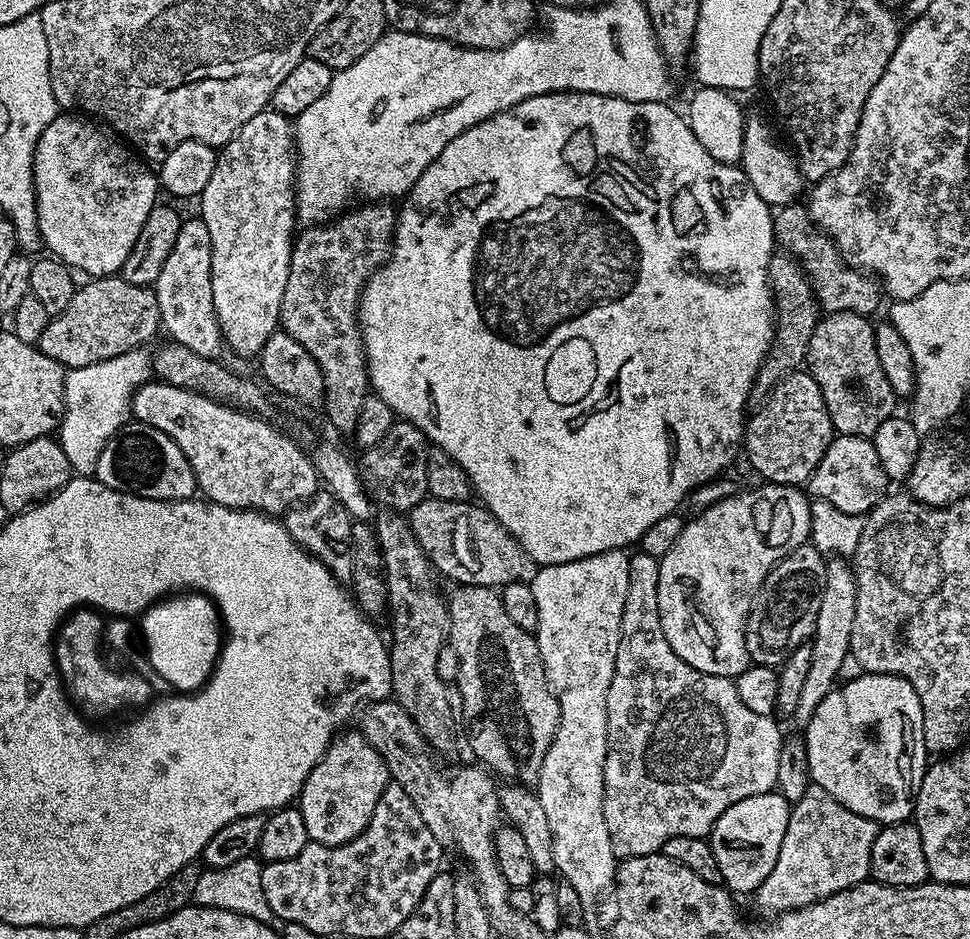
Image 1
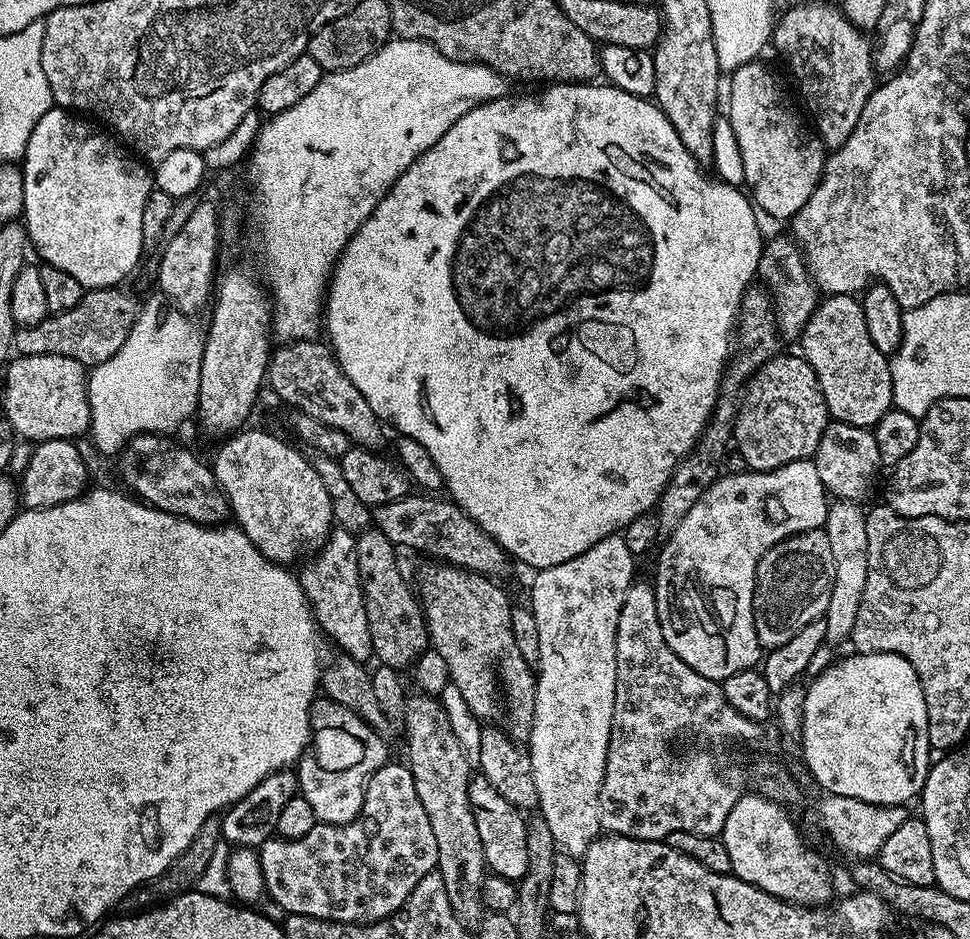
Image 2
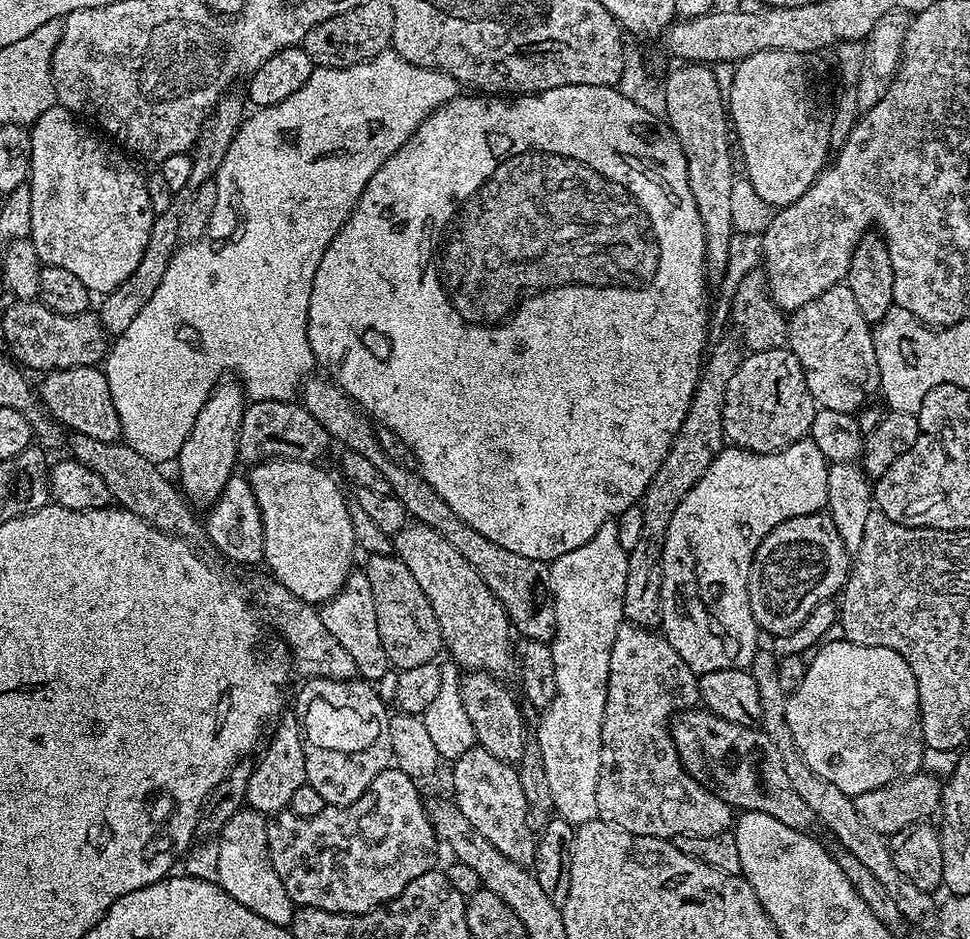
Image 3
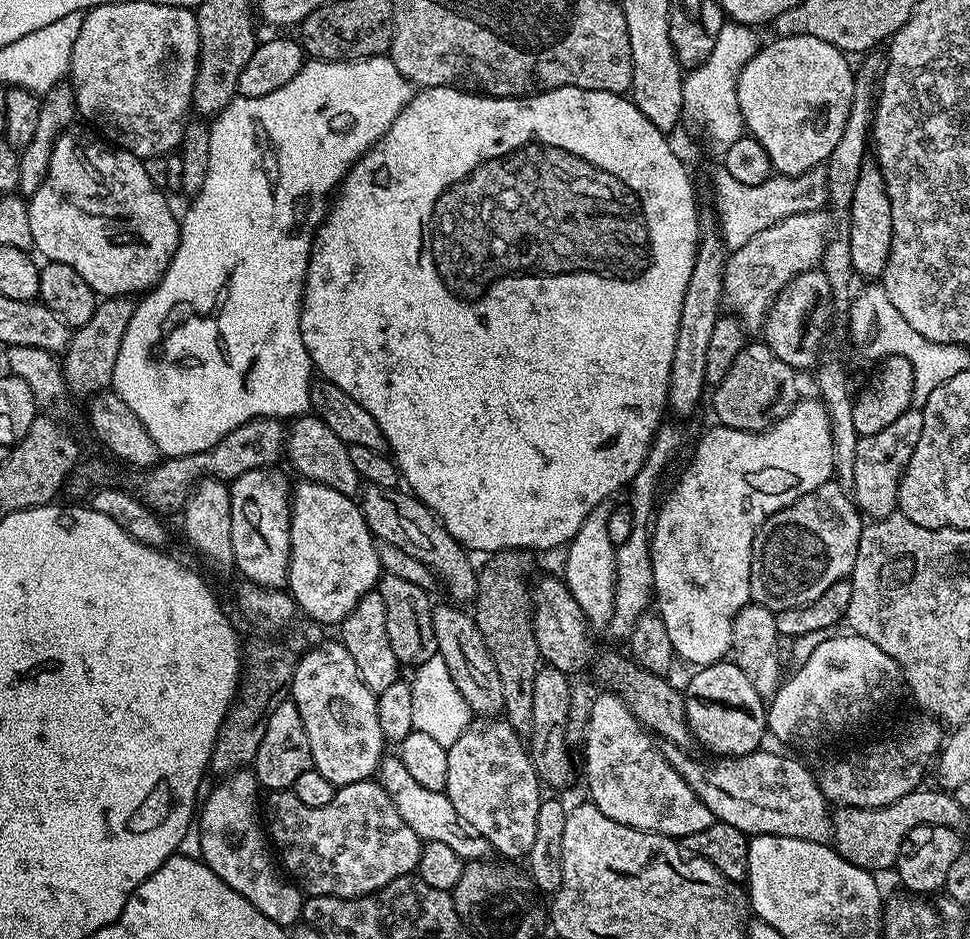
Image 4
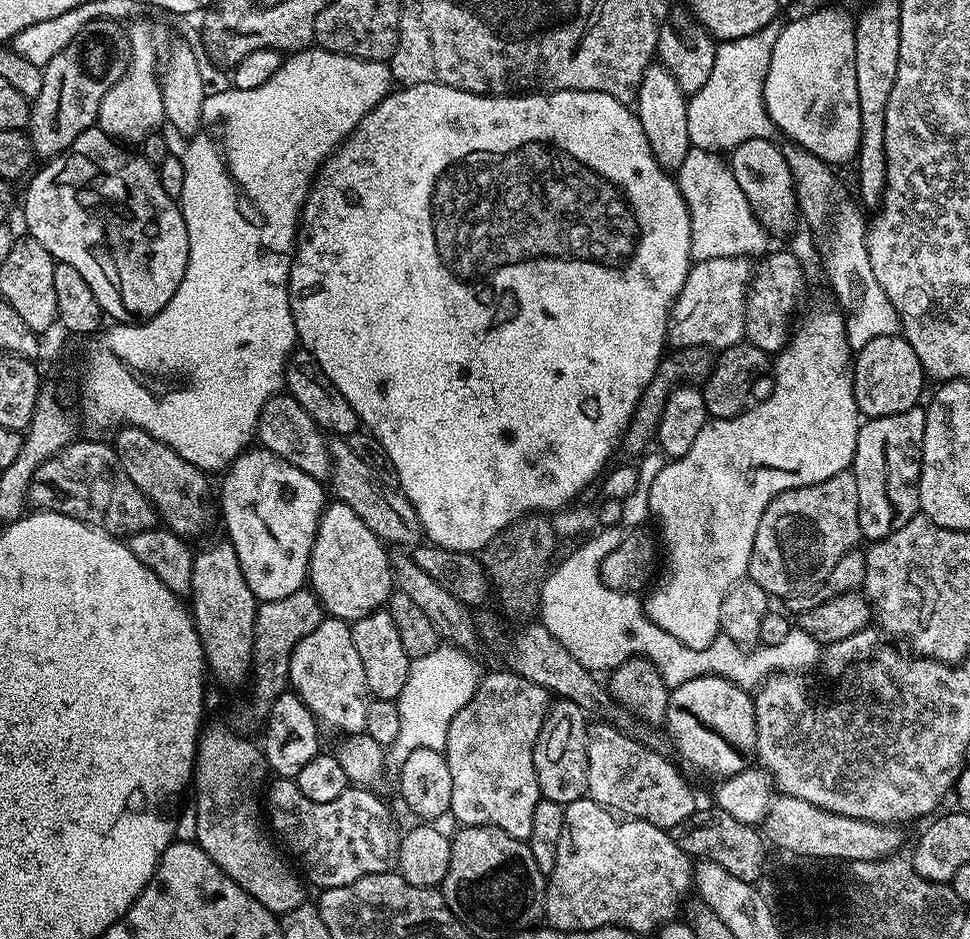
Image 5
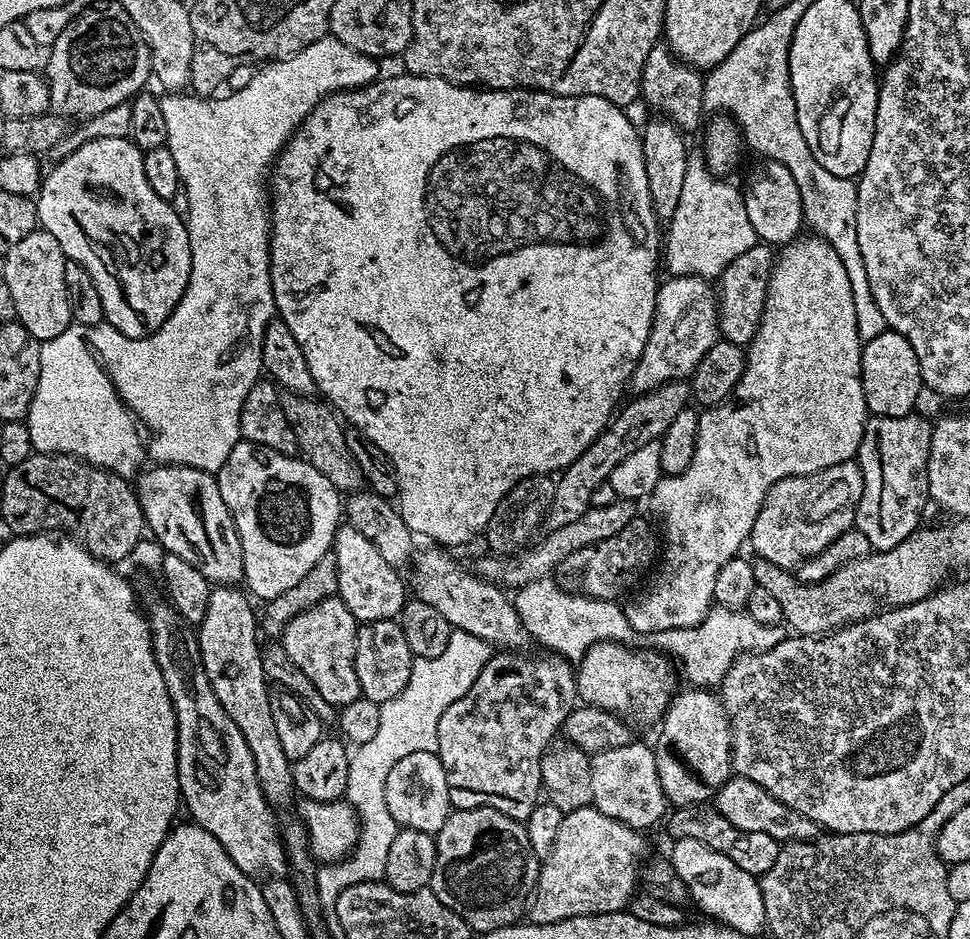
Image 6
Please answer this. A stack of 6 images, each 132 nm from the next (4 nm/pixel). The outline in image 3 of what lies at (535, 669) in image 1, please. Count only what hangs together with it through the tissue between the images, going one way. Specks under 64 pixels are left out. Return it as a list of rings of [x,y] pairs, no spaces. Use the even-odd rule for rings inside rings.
[[[409,523],[394,537],[394,552],[406,562],[410,574],[422,586],[422,594],[430,598],[434,606],[434,618],[438,618],[443,647],[461,669],[501,674],[514,664],[514,629],[508,623],[508,615],[498,598],[478,578],[478,570],[442,538],[433,528],[424,524]]]

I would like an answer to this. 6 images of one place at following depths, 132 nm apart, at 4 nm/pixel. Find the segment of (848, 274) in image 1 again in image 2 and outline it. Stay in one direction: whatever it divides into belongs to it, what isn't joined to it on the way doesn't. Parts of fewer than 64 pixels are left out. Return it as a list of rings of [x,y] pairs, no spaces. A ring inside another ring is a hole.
[[[776,236],[763,243],[757,268],[759,281],[766,285],[777,311],[776,323],[783,341],[796,341],[803,335],[806,322],[820,301],[820,292],[804,264],[803,253],[789,236]]]

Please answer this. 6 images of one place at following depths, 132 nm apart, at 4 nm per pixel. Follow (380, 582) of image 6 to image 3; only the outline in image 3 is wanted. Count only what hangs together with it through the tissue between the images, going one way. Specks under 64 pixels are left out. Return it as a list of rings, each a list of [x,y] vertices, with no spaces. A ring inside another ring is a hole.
[[[264,460],[260,464],[251,465],[247,473],[262,516],[263,563],[268,564],[267,571],[278,582],[282,582],[290,594],[302,598],[302,602],[317,606],[334,598],[334,594],[342,590],[346,578],[354,571],[352,555],[358,552],[354,526],[350,526],[349,501],[344,500],[339,486],[320,466],[316,462],[307,464],[297,460]]]

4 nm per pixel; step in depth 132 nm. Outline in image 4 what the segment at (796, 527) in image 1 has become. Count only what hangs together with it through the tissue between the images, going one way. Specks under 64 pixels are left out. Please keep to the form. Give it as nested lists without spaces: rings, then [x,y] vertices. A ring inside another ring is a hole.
[[[819,398],[813,400],[797,399],[793,408],[787,409],[777,419],[776,423],[764,429],[763,432],[747,432],[746,430],[734,430],[723,426],[715,426],[696,444],[696,453],[688,464],[688,469],[680,476],[680,481],[672,488],[672,493],[659,505],[654,516],[654,523],[650,528],[650,547],[652,550],[652,587],[654,589],[654,604],[658,609],[658,615],[662,622],[666,622],[666,634],[670,634],[672,651],[677,657],[689,660],[692,666],[706,664],[719,664],[731,653],[731,630],[734,626],[735,616],[739,614],[752,599],[750,594],[750,562],[752,561],[752,547],[754,538],[766,522],[778,510],[790,506],[802,494],[810,494],[810,490],[818,490],[827,480],[833,479],[832,463],[834,452],[832,446],[832,427],[828,418],[828,412],[824,409],[824,401]]]

